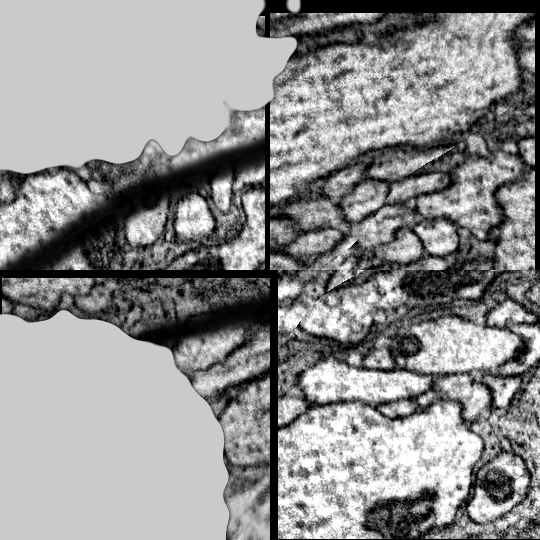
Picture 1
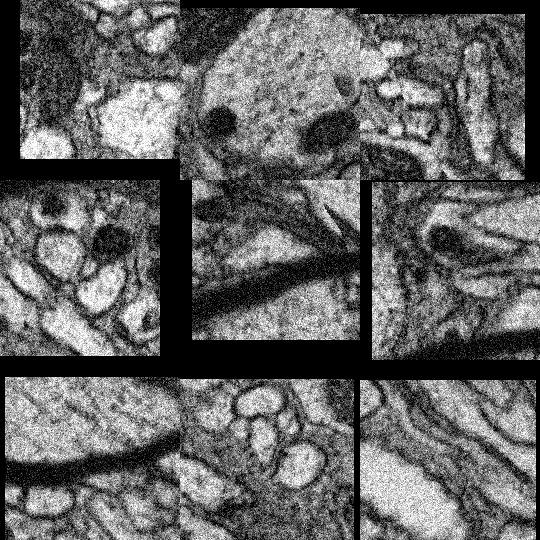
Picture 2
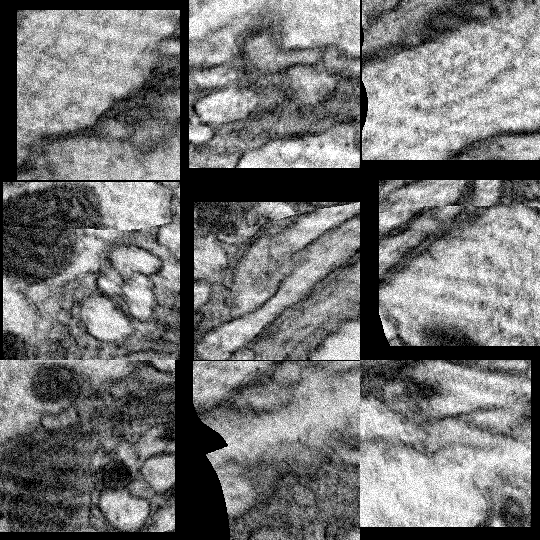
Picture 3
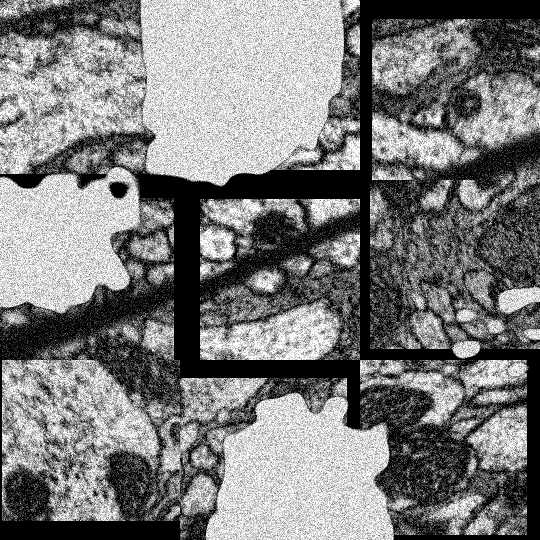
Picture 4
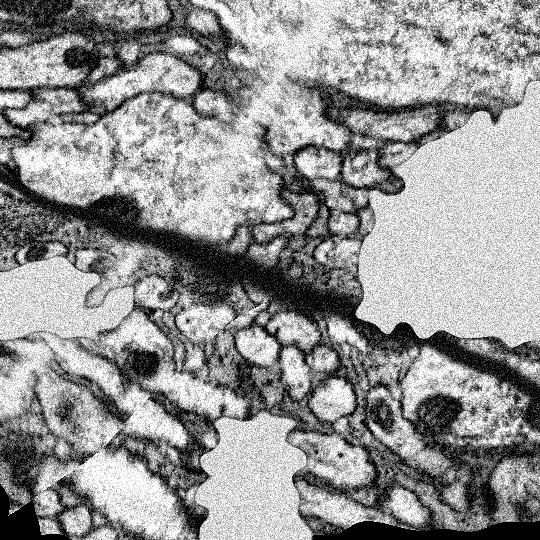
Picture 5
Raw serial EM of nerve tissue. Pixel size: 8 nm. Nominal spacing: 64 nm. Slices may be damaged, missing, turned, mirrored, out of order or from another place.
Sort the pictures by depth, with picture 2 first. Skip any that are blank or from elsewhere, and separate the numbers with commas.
2, 3, 5, 1, 4

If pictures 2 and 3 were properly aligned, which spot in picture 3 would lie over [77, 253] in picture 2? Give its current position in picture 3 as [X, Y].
[145, 475]

